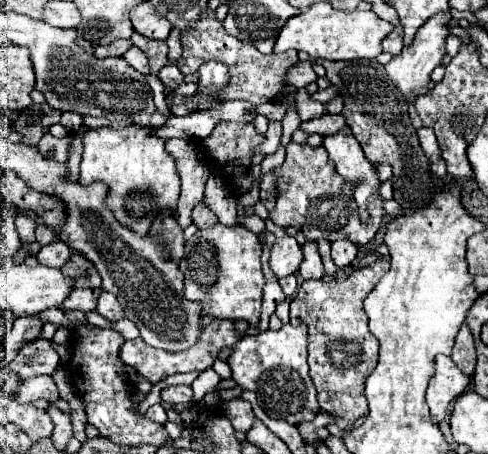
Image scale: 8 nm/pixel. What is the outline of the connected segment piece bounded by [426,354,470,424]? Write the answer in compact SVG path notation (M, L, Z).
M436 356L436 372L430 378L430 386L426 392L426 402L430 406L432 418L438 424L448 410L448 404L456 400L470 384L470 376L464 374L450 356Z

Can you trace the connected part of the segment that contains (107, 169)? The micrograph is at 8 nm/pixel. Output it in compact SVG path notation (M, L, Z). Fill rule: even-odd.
M136 124L122 130L100 128L86 132L78 182L82 186L104 182L108 186L106 206L122 226L138 236L148 234L154 218L164 208L174 210L180 196L180 178L176 174L174 158L164 150L164 140L148 134L148 130Z

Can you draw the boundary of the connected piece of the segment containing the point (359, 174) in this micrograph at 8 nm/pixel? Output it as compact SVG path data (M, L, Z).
M344 128L338 134L326 136L322 144L330 156L330 160L336 164L336 172L352 184L354 188L354 200L358 204L360 220L368 220L368 204L370 196L380 190L380 178L374 170L374 166L364 156L358 140L352 136L350 128Z

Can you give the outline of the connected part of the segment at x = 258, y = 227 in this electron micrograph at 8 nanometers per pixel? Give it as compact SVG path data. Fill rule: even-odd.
M252 214L252 216L244 216L244 218L238 218L238 222L242 222L242 224L244 224L250 232L254 232L254 234L258 234L258 232L264 230L264 220L258 218L256 214Z

